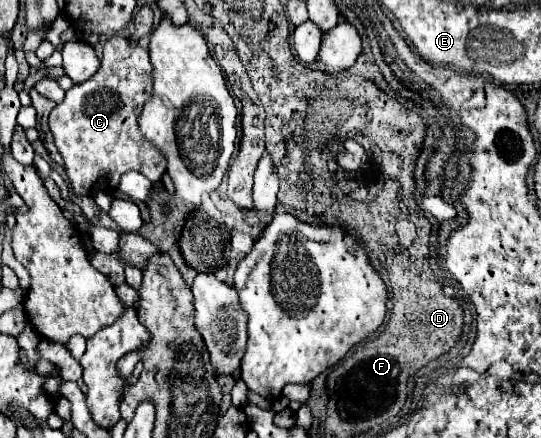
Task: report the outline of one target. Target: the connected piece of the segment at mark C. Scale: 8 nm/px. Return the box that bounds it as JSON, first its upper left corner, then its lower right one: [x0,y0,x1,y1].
[49,36,167,198]

